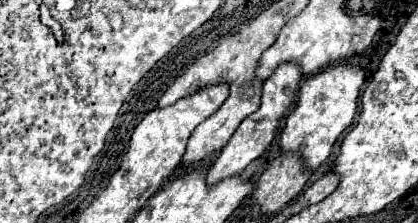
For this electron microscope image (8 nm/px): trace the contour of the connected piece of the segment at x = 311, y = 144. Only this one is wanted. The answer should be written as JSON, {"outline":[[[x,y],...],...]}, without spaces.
{"outline":[[[349,62],[329,66],[321,70],[319,74],[307,78],[301,84],[295,106],[285,118],[287,126],[279,134],[281,150],[299,152],[305,166],[311,170],[315,170],[321,162],[325,162],[331,156],[333,144],[337,142],[341,132],[353,124],[353,118],[357,112],[357,98],[359,98],[363,82],[365,82],[365,70]]]}

